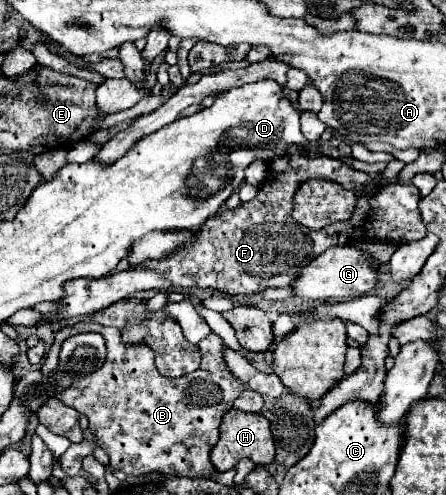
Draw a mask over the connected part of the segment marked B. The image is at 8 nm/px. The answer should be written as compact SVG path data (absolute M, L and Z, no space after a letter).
M77 322L55 334L55 342L41 372L47 374L57 366L57 348L61 348L67 334L87 330L103 334L107 342L107 362L101 370L63 390L59 400L89 418L95 442L109 454L109 466L133 476L161 472L187 478L209 478L215 472L215 468L211 468L209 452L219 440L221 418L245 390L243 384L239 384L235 376L227 376L227 368L223 368L223 340L217 334L205 338L207 350L203 360L211 360L213 372L199 368L181 378L165 378L155 368L151 348L145 344L127 346L122 342L121 330L116 327L97 328L91 322Z

